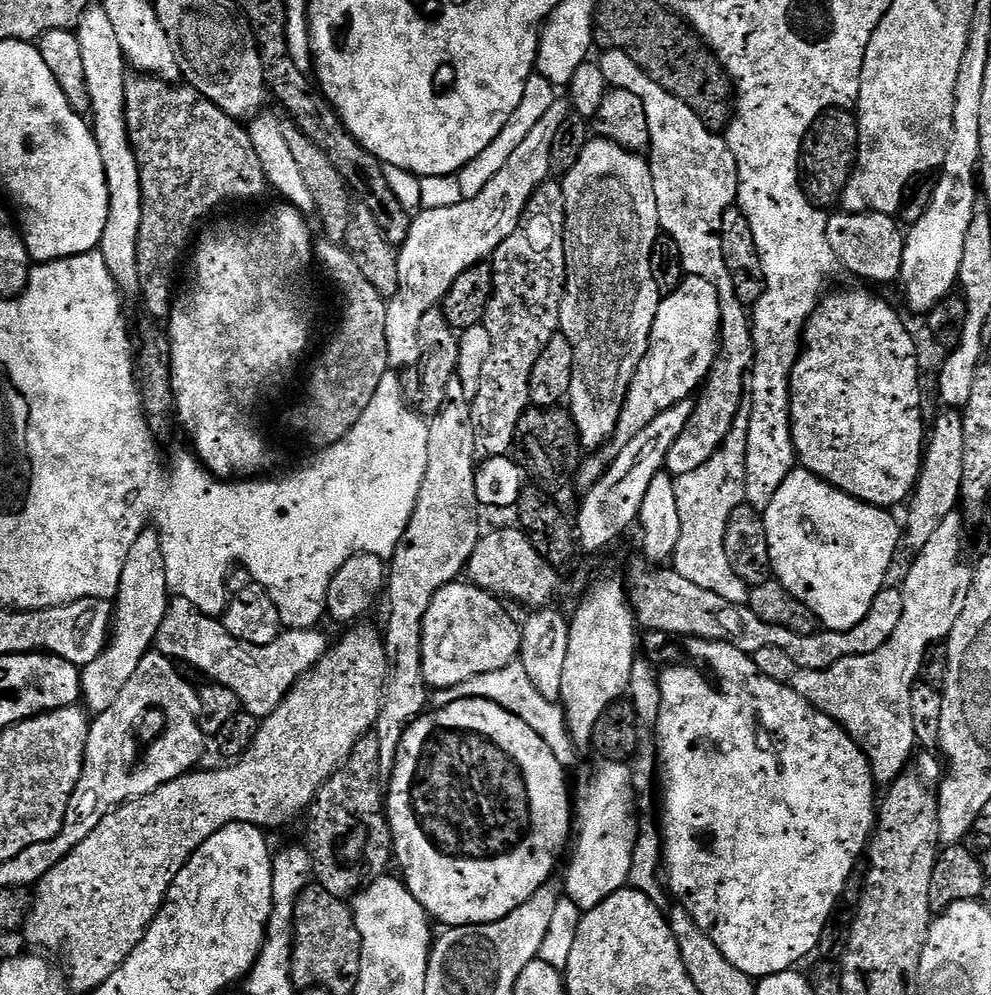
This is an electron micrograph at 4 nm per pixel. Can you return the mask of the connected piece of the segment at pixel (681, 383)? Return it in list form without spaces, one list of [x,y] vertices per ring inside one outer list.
[[[685,275],[678,290],[667,293],[658,306],[648,353],[630,382],[615,439],[626,445],[660,414],[689,399],[707,381],[720,353],[720,295],[706,278]]]

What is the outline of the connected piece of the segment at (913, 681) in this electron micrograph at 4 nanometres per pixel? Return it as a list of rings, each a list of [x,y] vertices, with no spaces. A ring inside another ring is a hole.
[[[959,511],[947,514],[942,526],[931,535],[924,548],[918,552],[917,560],[909,566],[904,584],[902,583],[902,622],[898,622],[898,627],[894,634],[890,634],[886,646],[878,646],[874,654],[842,658],[842,662],[834,662],[834,666],[826,670],[802,668],[790,685],[797,694],[806,698],[808,704],[813,704],[817,710],[836,721],[849,738],[868,755],[872,776],[880,786],[893,784],[904,773],[917,751],[918,741],[914,734],[914,713],[910,708],[910,700],[912,689],[920,680],[926,650],[931,644],[947,641],[948,635],[954,630],[954,622],[958,622],[958,618],[962,618],[962,610],[966,610],[966,598],[968,591],[972,589],[974,568],[971,563],[964,561],[964,524],[966,525],[965,517]]]

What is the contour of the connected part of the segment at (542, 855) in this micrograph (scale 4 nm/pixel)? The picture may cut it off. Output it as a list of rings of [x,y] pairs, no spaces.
[[[489,700],[451,701],[443,707],[425,711],[423,716],[408,727],[396,752],[396,763],[390,769],[392,780],[390,776],[386,784],[386,815],[388,825],[392,828],[394,860],[398,868],[400,864],[404,871],[402,879],[408,885],[410,894],[414,894],[414,898],[437,925],[440,923],[444,924],[440,926],[448,928],[461,928],[471,924],[498,922],[551,881],[548,879],[568,839],[572,836],[572,840],[574,836],[574,800],[572,802],[568,797],[568,780],[564,774],[566,768],[559,764],[558,758],[554,758],[550,746],[546,746],[546,742],[542,742],[542,738],[538,738],[538,734],[534,734],[534,730],[530,730],[522,718]]]

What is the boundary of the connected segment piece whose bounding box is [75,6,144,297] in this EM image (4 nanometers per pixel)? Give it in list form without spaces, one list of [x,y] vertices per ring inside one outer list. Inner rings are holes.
[[[103,6],[89,8],[83,18],[80,19],[75,33],[78,38],[78,46],[82,46],[82,63],[86,69],[86,88],[90,90],[90,102],[92,103],[90,127],[96,135],[98,150],[102,154],[102,166],[106,170],[106,186],[110,194],[110,214],[106,218],[106,230],[102,234],[98,250],[121,293],[128,295],[129,292],[130,295],[139,297],[142,292],[142,285],[138,264],[138,232],[142,230],[144,195],[142,194],[142,178],[140,177],[138,158],[136,151],[132,149],[132,138],[126,118],[126,86],[130,79],[130,65],[124,58],[124,51],[118,42],[114,26]]]

